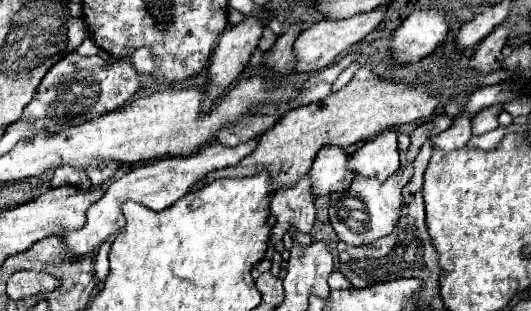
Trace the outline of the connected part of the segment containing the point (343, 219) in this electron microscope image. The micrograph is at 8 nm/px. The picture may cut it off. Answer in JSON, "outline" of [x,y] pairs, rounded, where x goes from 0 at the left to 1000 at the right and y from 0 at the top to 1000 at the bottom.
{"outline":[[[765,431],[750,437],[750,482],[753,482],[753,540],[742,553],[727,585],[712,585],[708,572],[685,572],[678,559],[667,566],[663,598],[655,611],[629,617],[621,630],[621,720],[633,740],[637,765],[659,791],[697,785],[727,752],[738,746],[757,662],[757,605],[776,572],[776,521],[765,508],[772,469],[772,444]]]}

